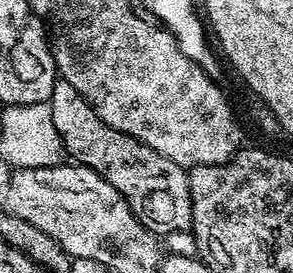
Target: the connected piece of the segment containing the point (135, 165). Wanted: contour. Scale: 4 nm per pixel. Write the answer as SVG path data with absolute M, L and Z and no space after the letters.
M55 80L48 104L63 150L69 156L71 153L77 164L87 165L96 171L96 175L112 183L144 228L155 235L186 233L191 228L192 203L187 170L172 163L172 159L164 159L164 155L152 151L152 147L132 139L132 135L124 135L116 131L116 127L108 127L108 123L96 115L94 108L82 98L76 87L72 87L72 83Z

